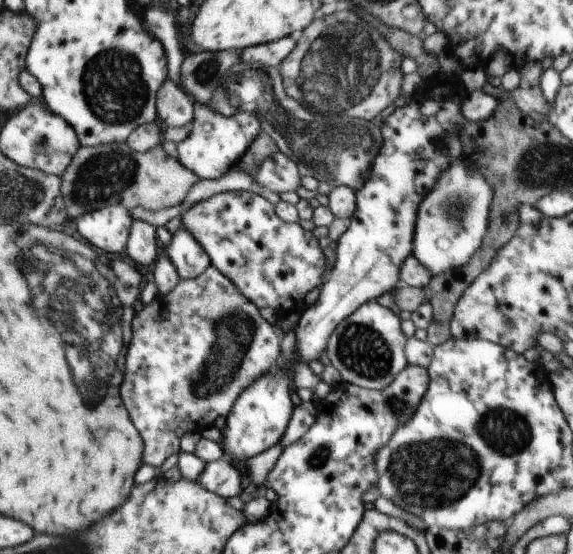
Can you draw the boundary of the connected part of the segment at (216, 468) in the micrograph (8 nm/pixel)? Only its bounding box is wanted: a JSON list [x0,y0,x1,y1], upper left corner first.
[199,457,244,499]

